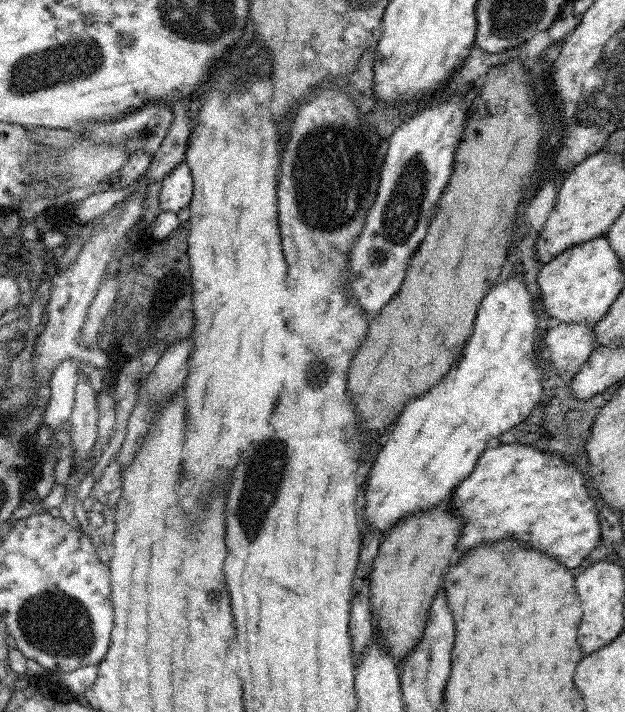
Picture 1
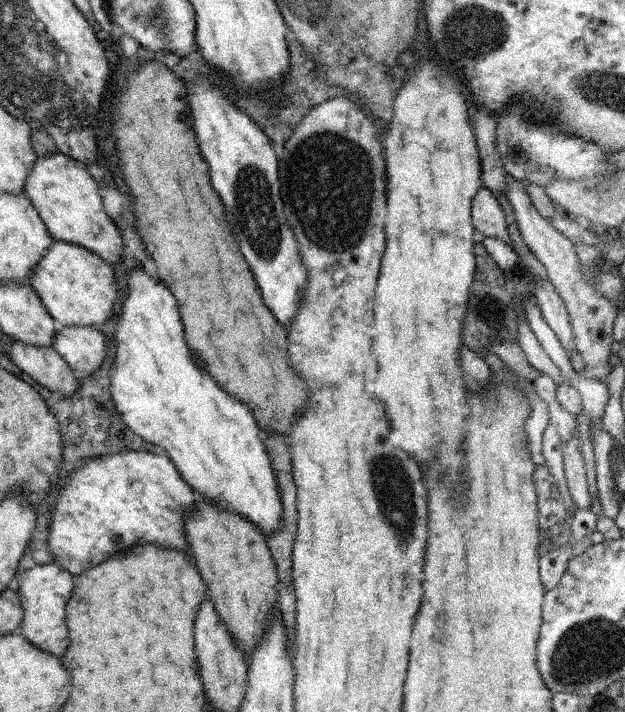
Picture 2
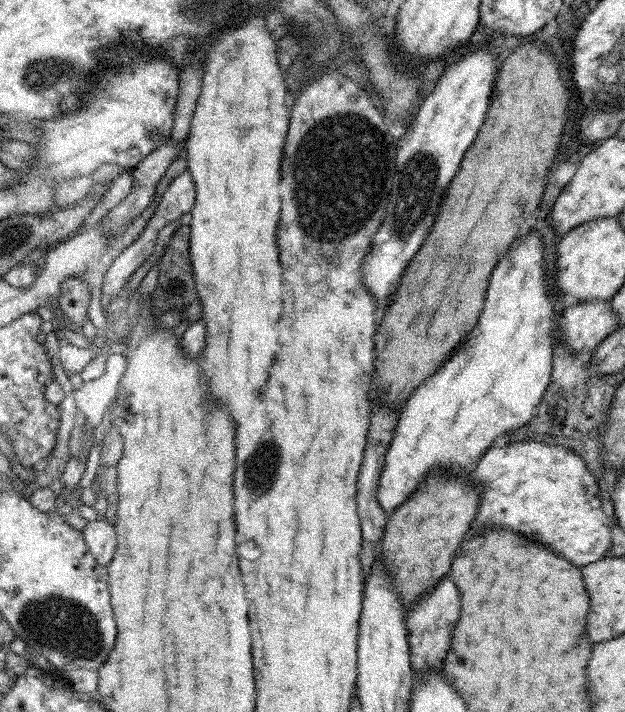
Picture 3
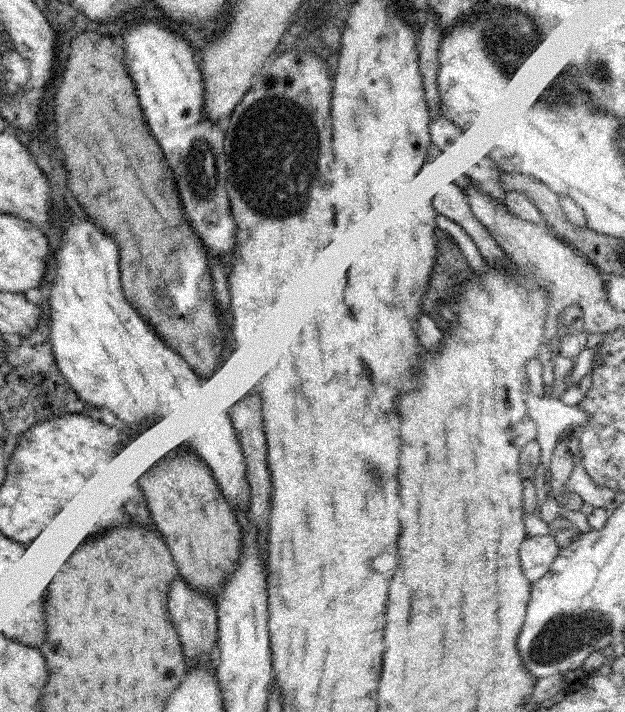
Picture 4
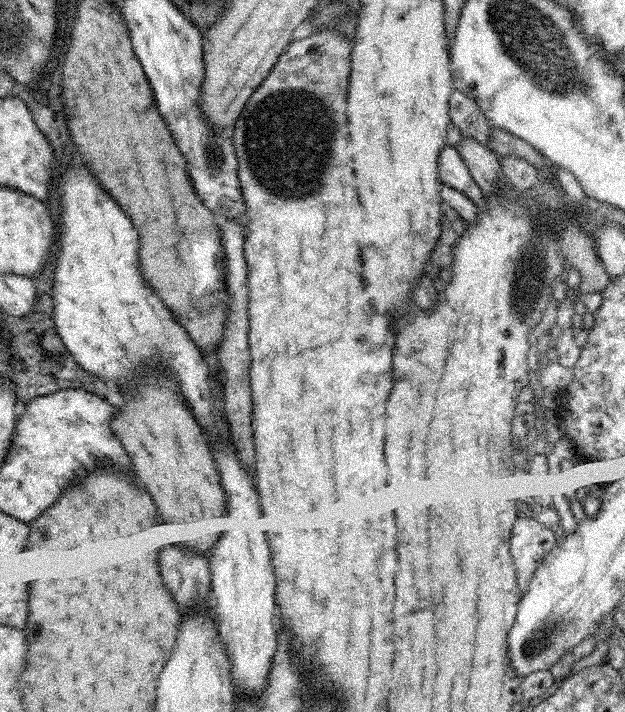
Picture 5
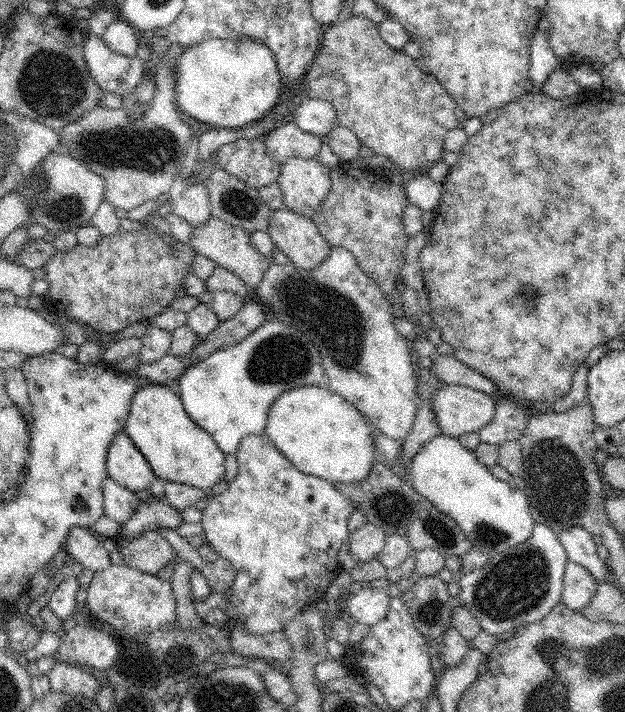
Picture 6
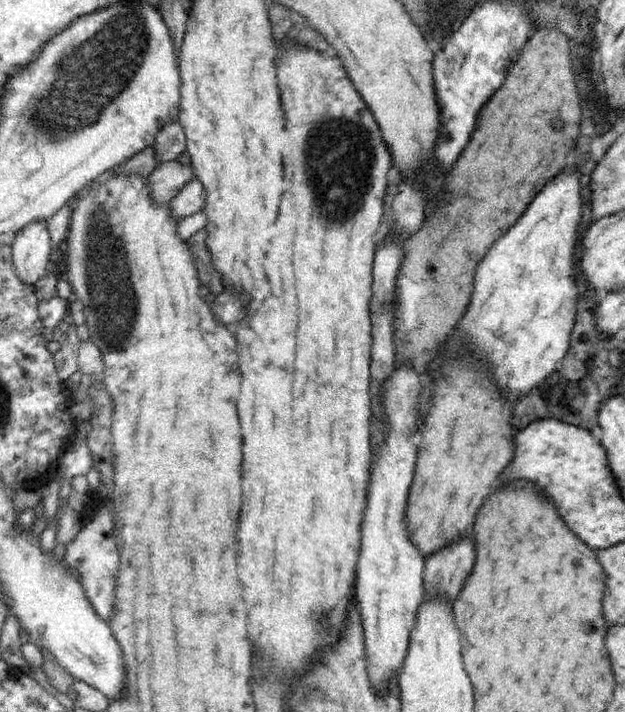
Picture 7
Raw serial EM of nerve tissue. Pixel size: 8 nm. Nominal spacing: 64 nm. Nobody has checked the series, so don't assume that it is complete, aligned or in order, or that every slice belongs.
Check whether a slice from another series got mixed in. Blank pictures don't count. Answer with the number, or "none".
6

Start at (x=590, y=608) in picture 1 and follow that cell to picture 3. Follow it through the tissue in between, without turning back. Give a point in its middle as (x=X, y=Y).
(x=609, y=582)

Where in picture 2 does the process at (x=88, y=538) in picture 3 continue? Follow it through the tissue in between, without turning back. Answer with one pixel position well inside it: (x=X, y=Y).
(x=552, y=566)

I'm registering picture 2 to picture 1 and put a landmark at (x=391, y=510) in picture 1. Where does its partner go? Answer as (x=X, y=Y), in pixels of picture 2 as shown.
(x=262, y=525)

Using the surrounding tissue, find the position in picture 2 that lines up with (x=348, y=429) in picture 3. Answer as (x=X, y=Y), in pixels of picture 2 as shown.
(x=307, y=438)

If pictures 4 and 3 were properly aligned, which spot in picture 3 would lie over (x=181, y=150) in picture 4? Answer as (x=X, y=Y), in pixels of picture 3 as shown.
(x=440, y=163)

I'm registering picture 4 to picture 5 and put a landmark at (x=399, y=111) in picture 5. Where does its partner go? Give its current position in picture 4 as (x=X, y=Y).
(x=377, y=132)

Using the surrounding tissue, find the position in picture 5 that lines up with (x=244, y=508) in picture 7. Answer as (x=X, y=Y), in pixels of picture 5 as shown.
(x=381, y=482)

